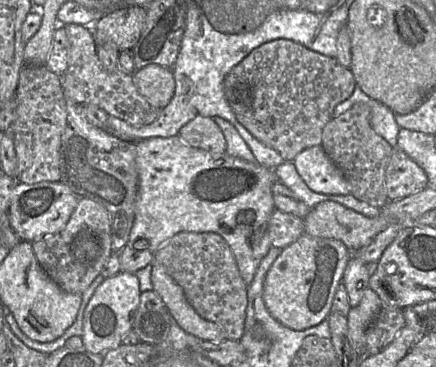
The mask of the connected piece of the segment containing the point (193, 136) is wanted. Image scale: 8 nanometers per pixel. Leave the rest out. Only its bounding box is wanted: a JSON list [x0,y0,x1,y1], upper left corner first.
[179,117,226,153]

